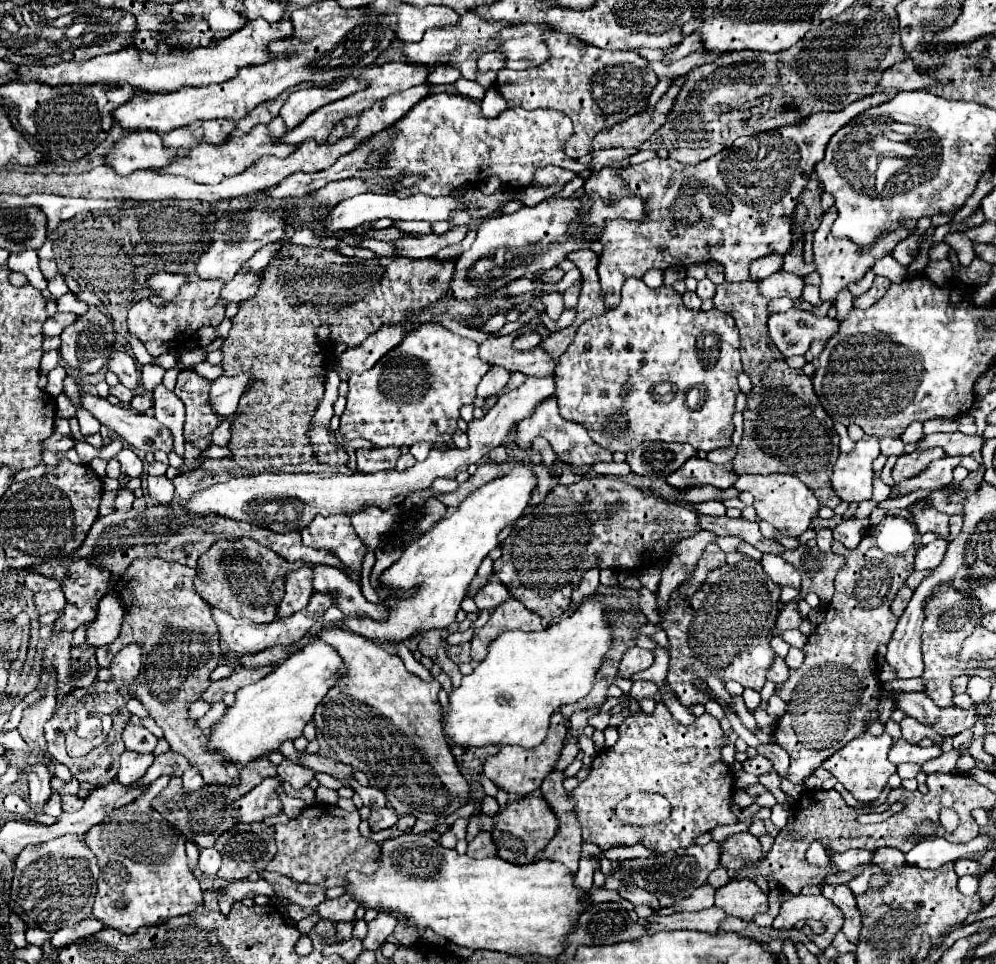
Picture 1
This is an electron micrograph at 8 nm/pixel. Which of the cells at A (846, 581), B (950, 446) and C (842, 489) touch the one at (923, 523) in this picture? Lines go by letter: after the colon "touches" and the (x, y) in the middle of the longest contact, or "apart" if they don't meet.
A: touches (916, 528)
B: apart
C: apart

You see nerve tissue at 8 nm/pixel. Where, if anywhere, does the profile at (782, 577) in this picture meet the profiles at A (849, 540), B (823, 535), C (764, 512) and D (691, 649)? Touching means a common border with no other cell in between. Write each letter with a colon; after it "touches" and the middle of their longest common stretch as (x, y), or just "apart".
A: apart
B: apart
C: apart
D: touches (768, 575)

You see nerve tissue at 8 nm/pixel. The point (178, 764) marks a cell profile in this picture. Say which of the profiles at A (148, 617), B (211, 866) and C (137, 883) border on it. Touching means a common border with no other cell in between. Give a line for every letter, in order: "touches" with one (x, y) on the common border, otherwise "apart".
A: touches (181, 755)
B: apart
C: touches (160, 776)

